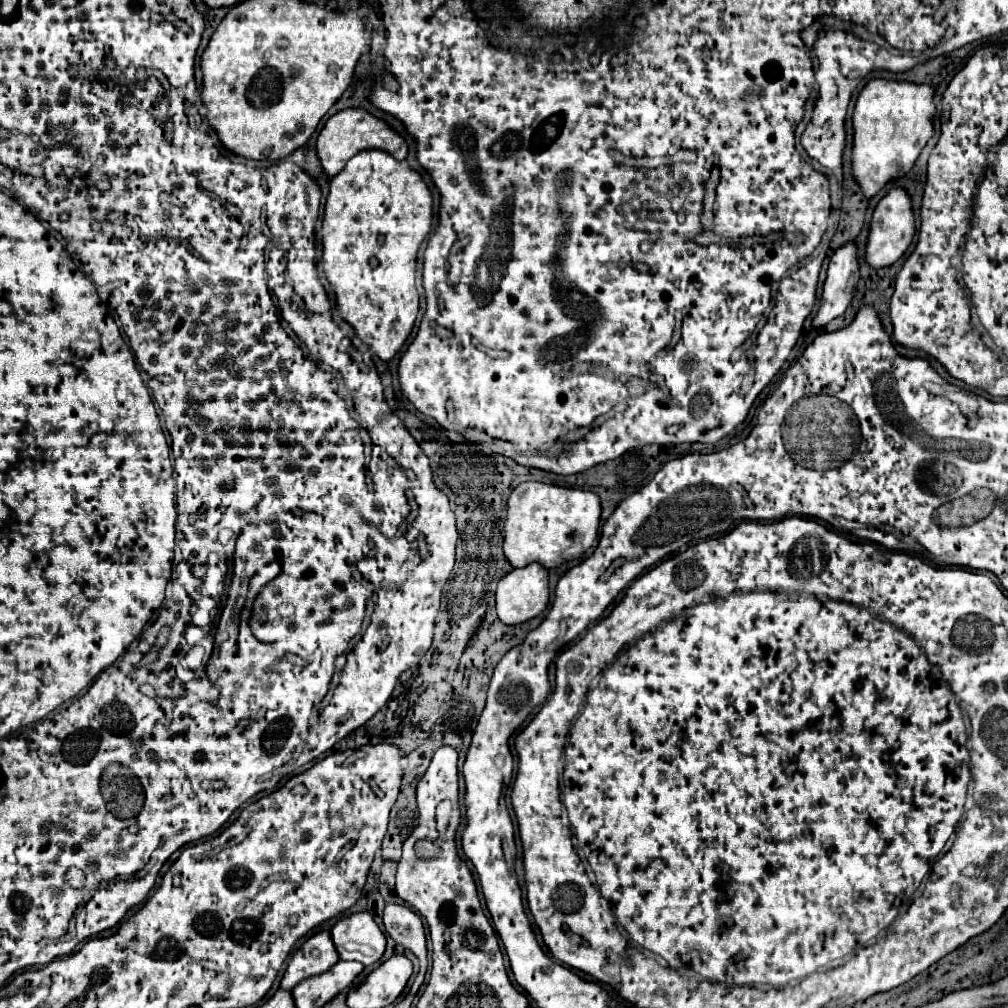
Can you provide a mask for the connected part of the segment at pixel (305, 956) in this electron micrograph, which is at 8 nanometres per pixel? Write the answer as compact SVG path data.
M329 931L315 933L303 943L303 947L289 961L285 977L281 979L281 989L291 991L295 985L299 985L299 981L329 971L337 961L339 953L335 951Z

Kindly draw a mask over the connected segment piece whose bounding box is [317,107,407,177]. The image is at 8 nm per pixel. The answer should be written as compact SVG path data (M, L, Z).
M349 107L331 115L317 137L317 155L329 177L335 177L345 167L345 163L363 149L385 149L393 153L395 159L399 161L407 157L407 141L393 127L389 127L383 119L375 117L373 113L361 107Z

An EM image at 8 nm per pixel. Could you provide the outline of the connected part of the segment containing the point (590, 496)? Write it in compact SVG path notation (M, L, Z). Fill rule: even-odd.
M525 481L513 489L507 501L503 551L513 567L525 567L539 561L547 569L553 569L565 561L583 557L597 541L599 523L601 499L597 493L541 481Z

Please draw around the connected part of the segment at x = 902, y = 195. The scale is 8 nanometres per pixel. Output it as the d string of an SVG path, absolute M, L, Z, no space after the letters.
M891 187L887 195L877 203L873 221L871 221L871 233L867 241L867 261L873 267L885 267L895 263L911 245L915 235L915 211L913 201L909 193L903 187Z

